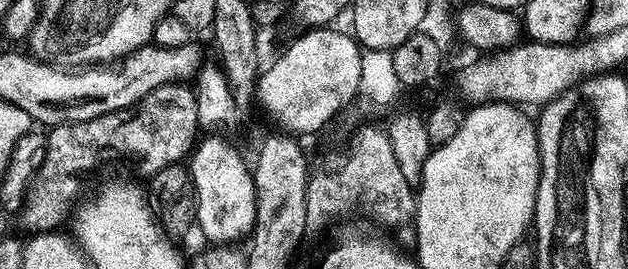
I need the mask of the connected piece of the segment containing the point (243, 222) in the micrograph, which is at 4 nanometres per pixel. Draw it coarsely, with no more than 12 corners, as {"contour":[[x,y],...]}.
{"contour":[[222,135],[188,161],[196,225],[238,243],[256,223],[251,166]]}

